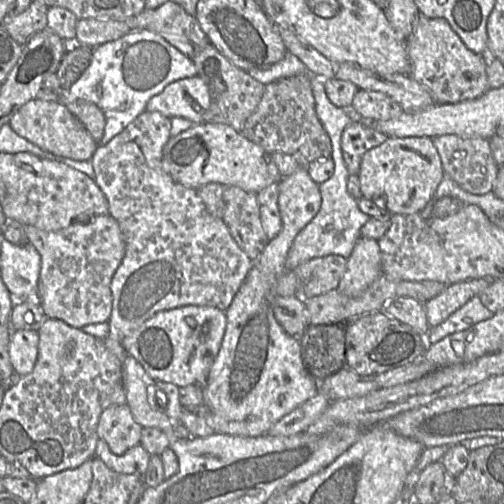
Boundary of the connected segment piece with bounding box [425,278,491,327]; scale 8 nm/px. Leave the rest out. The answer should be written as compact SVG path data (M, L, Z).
M476 278L447 285L442 293L425 303L427 319L430 327L444 322L451 314L466 304L473 296L479 295L490 285L491 280Z

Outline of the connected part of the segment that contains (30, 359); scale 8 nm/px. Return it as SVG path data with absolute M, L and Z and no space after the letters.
M12 330L8 352L15 375L29 374L38 358L39 332L36 330Z

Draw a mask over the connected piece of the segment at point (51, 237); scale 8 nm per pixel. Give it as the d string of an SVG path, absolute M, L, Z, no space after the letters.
M100 215L57 231L8 223L22 229L41 257L38 296L47 318L59 319L80 329L88 324L108 322L113 302L111 281L124 258L126 248L115 218Z

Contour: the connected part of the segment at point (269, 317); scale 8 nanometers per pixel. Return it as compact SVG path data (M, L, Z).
M299 167L292 175L281 178L278 207L282 229L275 238L269 240L260 256L253 260L246 278L225 311L227 318L225 334L203 388L203 404L211 412L215 433L249 437L265 435L283 416L319 392L319 381L304 365L299 337L286 333L272 310L272 299L278 296L276 294L278 278L286 271L289 249L297 234L315 217L321 207L319 185L312 180L306 167Z

